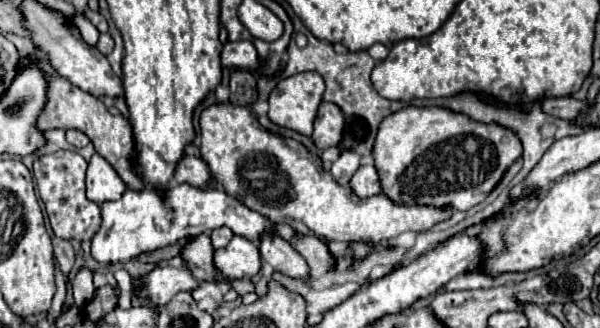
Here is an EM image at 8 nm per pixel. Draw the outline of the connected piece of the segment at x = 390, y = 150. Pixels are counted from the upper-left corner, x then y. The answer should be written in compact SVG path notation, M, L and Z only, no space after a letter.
M408 106L386 118L378 130L374 144L374 162L382 182L382 192L396 204L430 204L430 206L450 206L456 210L468 210L480 204L490 190L500 182L504 172L522 156L522 144L510 128L500 124L482 124L466 114L452 112L448 108L416 108Z

